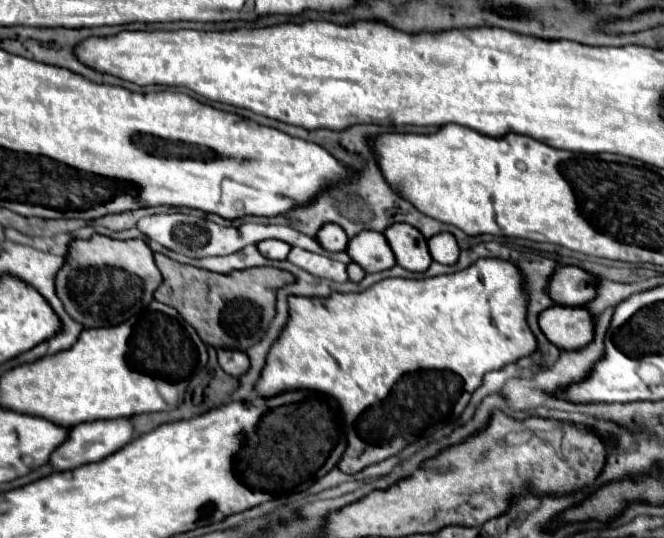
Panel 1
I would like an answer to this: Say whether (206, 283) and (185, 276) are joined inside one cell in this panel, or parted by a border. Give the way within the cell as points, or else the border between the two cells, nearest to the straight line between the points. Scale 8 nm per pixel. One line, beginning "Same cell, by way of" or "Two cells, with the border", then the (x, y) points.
Same cell, by way of (194, 285)

